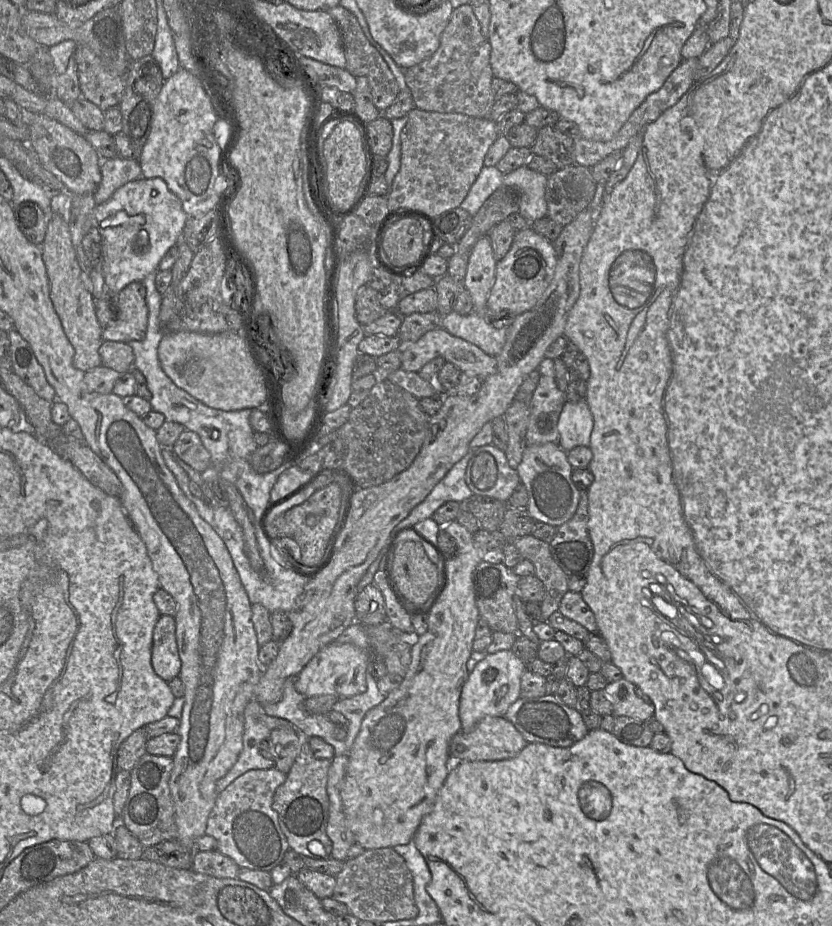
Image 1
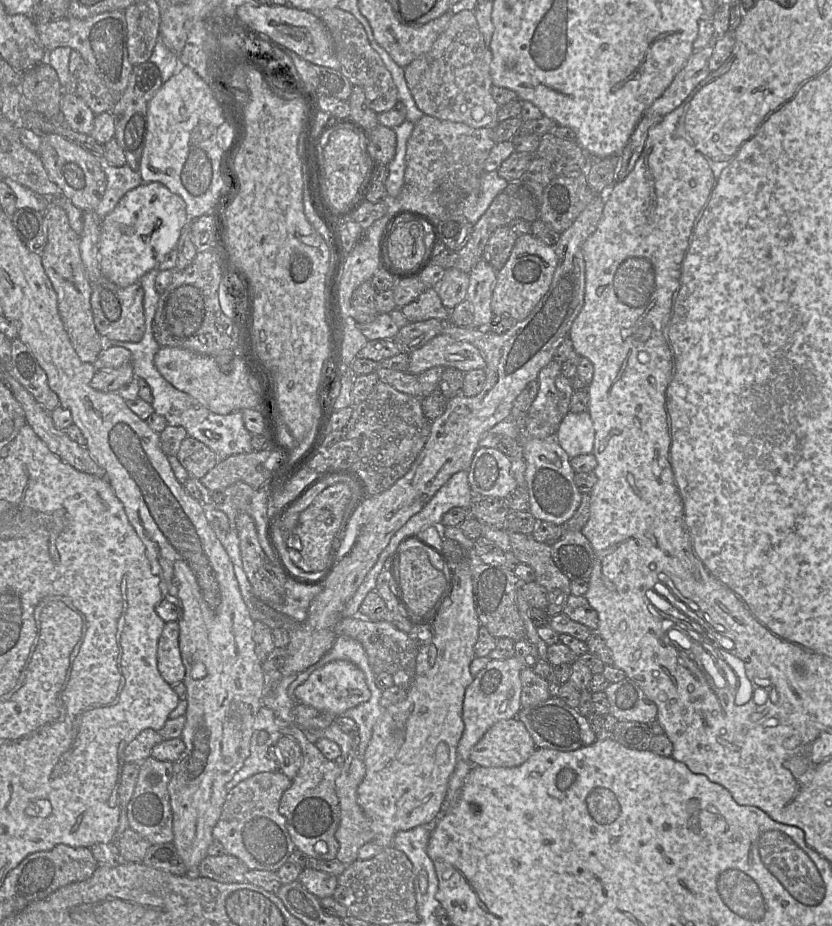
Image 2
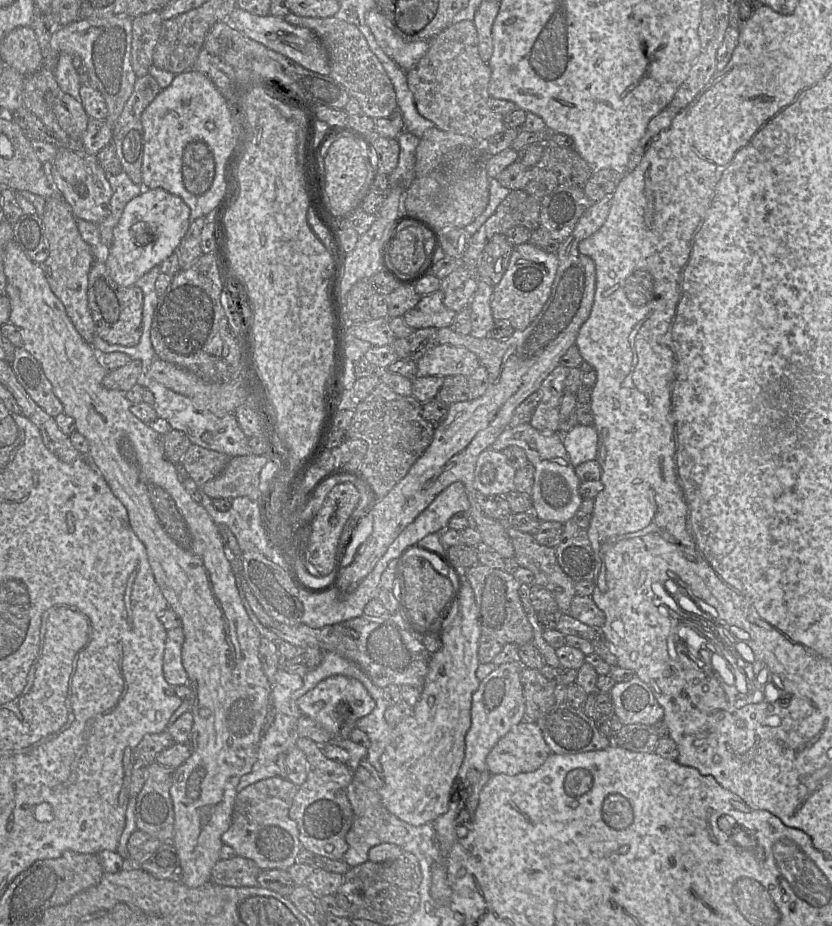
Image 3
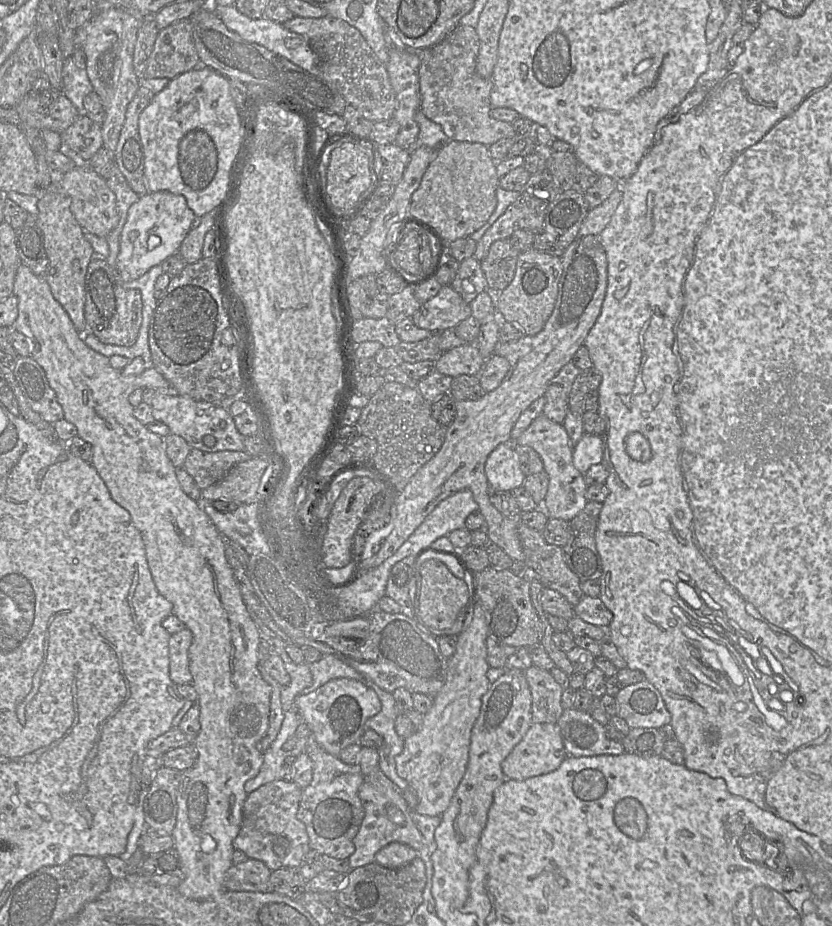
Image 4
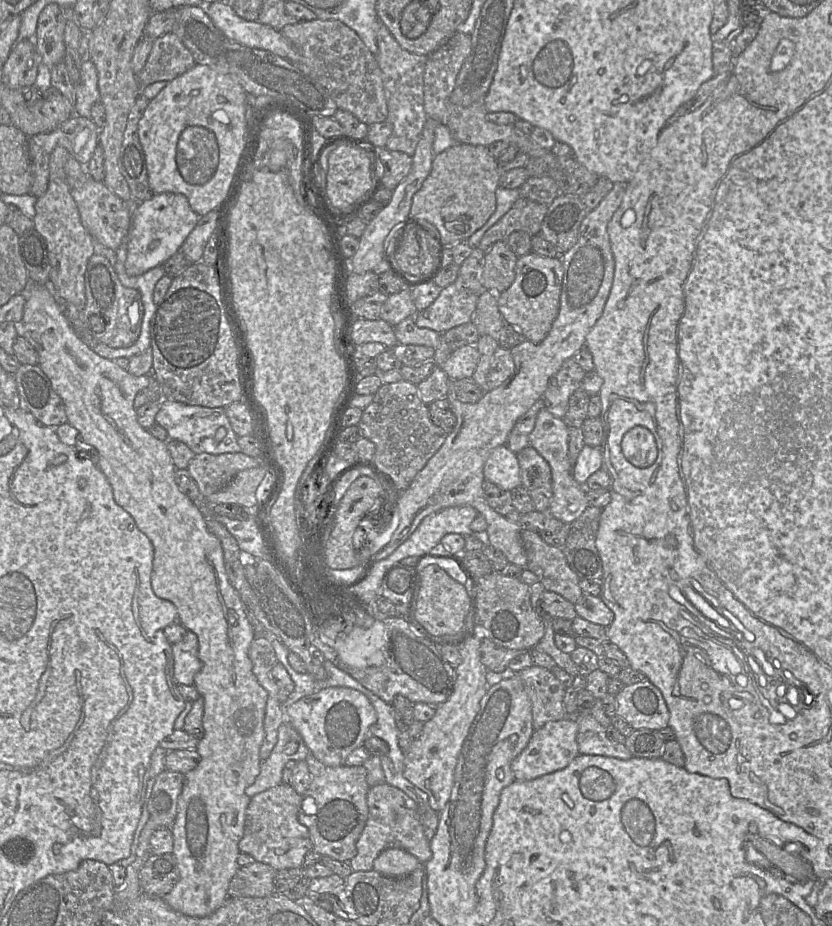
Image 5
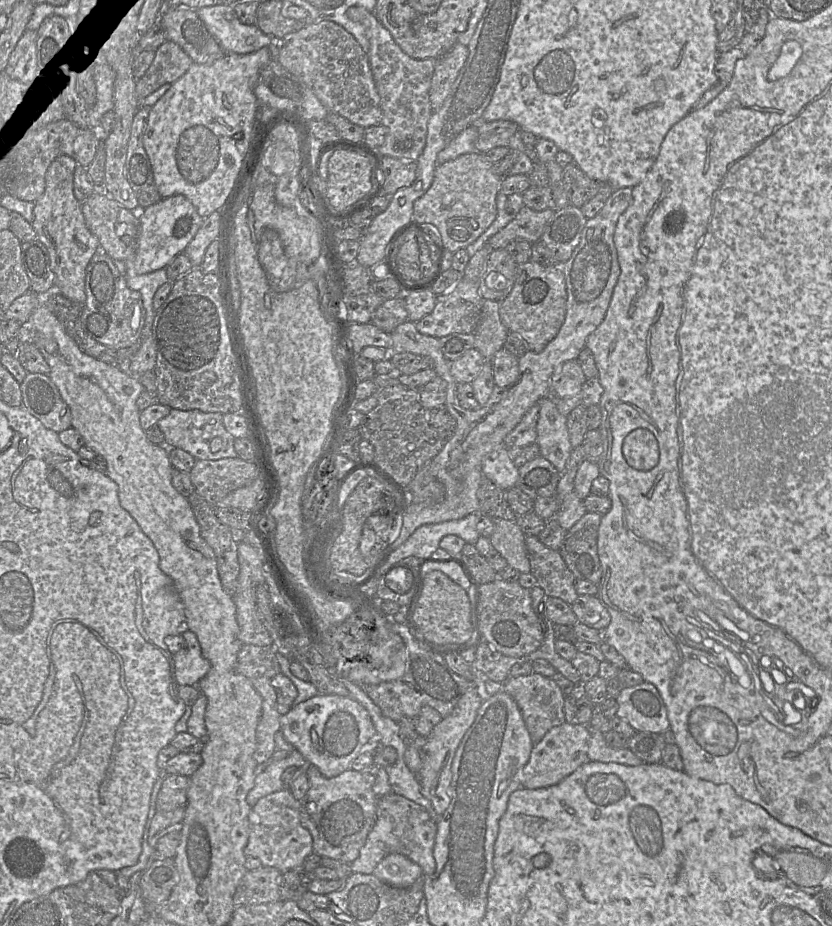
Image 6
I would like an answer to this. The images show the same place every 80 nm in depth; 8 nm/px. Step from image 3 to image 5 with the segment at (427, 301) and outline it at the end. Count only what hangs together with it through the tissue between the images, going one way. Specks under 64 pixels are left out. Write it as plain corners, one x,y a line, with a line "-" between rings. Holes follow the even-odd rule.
454,282
441,289
431,305
417,311
414,323
437,333
468,323
472,321
479,295

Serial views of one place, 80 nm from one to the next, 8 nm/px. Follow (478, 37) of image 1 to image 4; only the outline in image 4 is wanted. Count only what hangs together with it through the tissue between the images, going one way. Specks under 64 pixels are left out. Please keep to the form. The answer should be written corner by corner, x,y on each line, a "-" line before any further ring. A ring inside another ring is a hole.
458,25
441,42
419,51
420,111
442,127
448,140
490,146
502,138
514,138
518,135
511,123
496,120
489,114
492,78
483,78
476,73
478,50
479,37
476,29

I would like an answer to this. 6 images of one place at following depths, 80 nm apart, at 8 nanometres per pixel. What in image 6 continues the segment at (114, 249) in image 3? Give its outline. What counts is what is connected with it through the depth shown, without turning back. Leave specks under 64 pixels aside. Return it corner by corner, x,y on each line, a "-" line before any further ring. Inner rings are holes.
183,195
162,198
137,213
140,225
134,267
139,275
166,268
176,255
185,250
203,221
193,204

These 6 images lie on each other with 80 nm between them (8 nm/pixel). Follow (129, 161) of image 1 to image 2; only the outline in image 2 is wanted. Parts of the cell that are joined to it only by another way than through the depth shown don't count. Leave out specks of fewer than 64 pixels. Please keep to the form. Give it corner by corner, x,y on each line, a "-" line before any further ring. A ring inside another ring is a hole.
104,163
103,171
107,186
101,202
95,210
99,223
111,213
120,199
130,190
143,183
140,173
132,170
127,164
114,167

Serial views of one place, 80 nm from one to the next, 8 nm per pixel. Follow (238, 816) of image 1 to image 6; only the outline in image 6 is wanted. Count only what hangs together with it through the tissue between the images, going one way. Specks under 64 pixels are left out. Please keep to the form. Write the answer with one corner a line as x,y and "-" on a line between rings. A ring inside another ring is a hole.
282,789
261,798
249,813
249,838
244,848
246,857
261,861
262,866
274,867
281,873
301,869
306,858
313,853
310,832
300,822
300,802
291,791

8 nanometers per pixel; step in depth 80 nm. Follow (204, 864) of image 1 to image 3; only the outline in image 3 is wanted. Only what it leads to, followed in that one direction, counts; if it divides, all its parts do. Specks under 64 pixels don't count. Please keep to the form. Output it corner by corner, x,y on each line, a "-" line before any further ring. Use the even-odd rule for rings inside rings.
235,856
220,859
211,871
211,881
220,886
256,887
262,870
250,859

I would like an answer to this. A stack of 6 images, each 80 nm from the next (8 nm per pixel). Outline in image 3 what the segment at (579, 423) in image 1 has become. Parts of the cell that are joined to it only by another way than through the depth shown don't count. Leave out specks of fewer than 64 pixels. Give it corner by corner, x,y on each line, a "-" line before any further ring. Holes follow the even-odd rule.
578,424
562,435
563,444
574,467
598,460
599,436
593,425

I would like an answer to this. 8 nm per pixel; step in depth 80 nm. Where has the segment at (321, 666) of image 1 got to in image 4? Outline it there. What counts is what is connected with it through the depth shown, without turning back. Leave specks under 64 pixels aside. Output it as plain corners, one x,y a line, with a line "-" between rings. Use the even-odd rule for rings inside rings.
350,678
328,681
315,691
299,695
294,707
303,722
312,732
313,740
330,755
338,758
342,749
359,744
365,729
365,722
381,710
381,702
373,689

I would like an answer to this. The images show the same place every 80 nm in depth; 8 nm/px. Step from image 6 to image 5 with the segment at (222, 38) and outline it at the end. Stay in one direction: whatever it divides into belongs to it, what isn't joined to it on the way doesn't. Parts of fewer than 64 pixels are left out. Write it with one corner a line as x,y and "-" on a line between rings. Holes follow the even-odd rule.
230,1
211,2
201,7
229,39
251,48
269,51
290,63
300,62
299,53
281,31
259,21
247,21
239,17

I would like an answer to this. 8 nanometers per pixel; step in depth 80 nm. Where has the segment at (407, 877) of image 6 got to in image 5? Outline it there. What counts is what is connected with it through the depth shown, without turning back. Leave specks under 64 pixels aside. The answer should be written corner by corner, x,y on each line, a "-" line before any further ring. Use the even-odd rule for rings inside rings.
388,848
374,860
373,869
389,877
404,877
412,873
419,865
419,860
400,848

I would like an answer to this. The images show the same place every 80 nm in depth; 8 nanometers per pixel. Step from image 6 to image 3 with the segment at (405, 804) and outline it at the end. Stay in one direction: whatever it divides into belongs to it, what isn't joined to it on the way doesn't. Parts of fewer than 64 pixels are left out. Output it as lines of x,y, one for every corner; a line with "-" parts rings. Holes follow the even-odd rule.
363,759
353,772
353,779
347,788
348,799
353,809
353,823
346,835
348,850
344,861
350,866
357,866
369,860
369,850
382,843
392,843
402,847
406,842
408,831
406,822
390,813
382,804
380,789
383,778
379,771
367,760

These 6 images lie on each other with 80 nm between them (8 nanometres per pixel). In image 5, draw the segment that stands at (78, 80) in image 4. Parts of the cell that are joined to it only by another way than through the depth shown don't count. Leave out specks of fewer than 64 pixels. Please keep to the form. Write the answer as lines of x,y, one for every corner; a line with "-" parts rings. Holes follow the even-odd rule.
92,61
82,62
81,79
75,86
76,101
74,114
91,118
91,107
101,101
98,89
98,73

